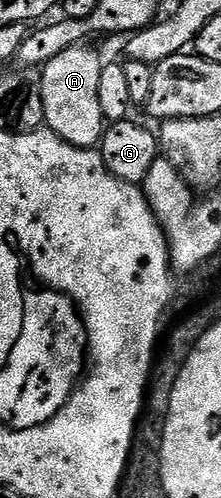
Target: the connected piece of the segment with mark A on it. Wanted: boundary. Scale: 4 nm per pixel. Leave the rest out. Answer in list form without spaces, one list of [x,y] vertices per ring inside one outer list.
[[[77,44],[61,51],[56,58],[42,66],[43,78],[38,78],[41,95],[45,103],[43,120],[65,143],[82,149],[94,149],[103,138],[105,122],[101,115],[101,99],[97,90],[101,87],[101,71],[105,64],[86,44]]]

